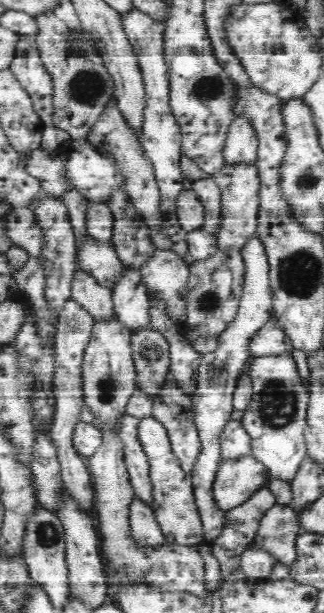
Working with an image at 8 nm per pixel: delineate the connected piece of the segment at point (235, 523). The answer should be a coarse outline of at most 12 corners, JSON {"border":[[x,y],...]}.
{"border":[[262,487],[227,510],[226,530],[208,543],[219,582],[239,566],[276,495]]}

